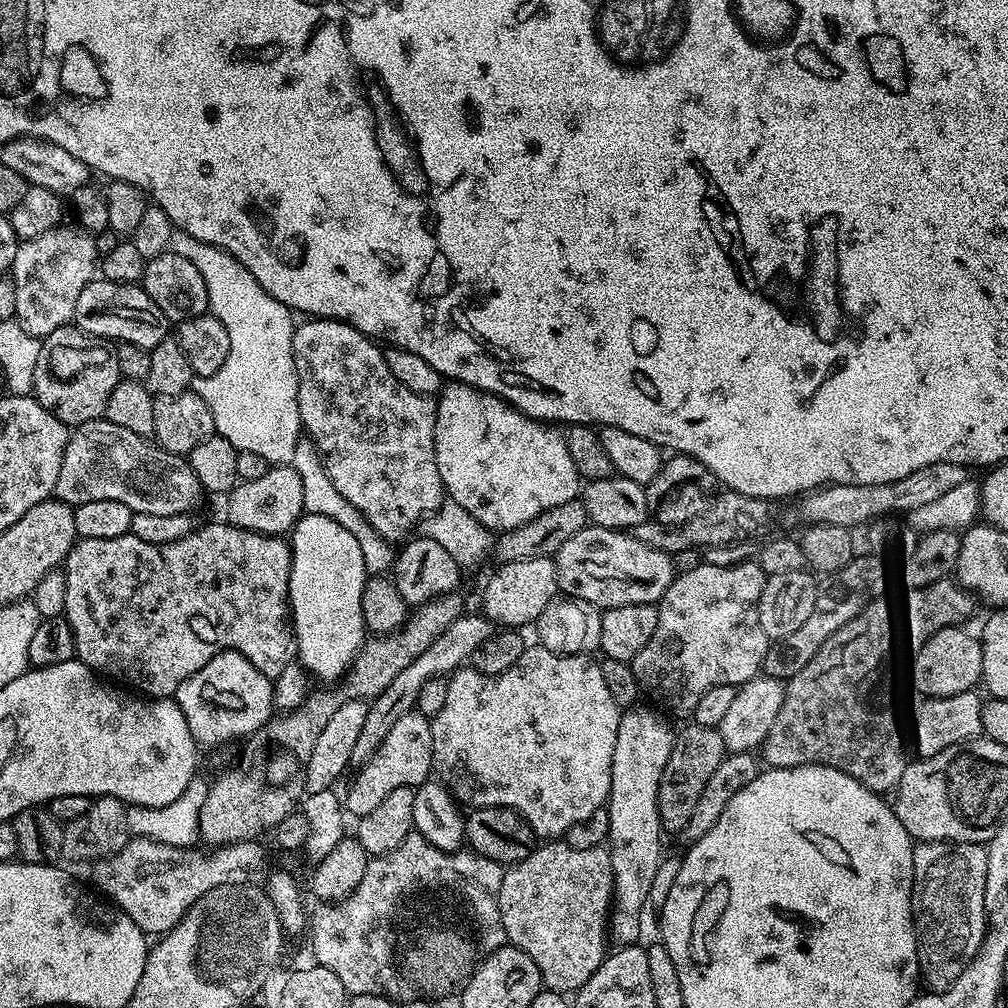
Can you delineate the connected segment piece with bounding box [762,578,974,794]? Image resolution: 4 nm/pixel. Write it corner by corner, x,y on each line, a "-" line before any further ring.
952,578
939,580
933,584
926,585
924,588
909,588
903,594
905,596
900,596
897,600
884,601
882,600
883,598
876,598
866,603
852,620
846,622
840,629
830,634
822,642
820,648
810,658
809,662
806,663
806,666
802,670
798,670
796,676
787,681
784,689
784,701
762,745
762,753
764,752
765,760
763,760
763,763
768,768
793,768
803,764
830,766
834,770
842,770
846,774
850,774
850,778
862,782
862,786
866,786
871,792
881,794
891,793
896,785
899,784
902,774
910,762
910,755
908,756
908,748
910,752
910,720
908,724
908,715
912,712
912,695
915,694
916,688
918,692
918,689
921,687
920,655
922,650
926,646
926,642
930,642
932,635
938,630
963,625
965,623
963,620
972,612
972,599
974,599
973,593
967,587
961,586

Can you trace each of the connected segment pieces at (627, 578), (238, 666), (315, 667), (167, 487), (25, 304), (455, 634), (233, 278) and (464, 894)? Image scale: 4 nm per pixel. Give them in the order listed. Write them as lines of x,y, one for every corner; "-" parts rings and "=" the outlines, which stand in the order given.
586,526
556,551
556,586
565,596
582,598
603,610
631,604
656,604
672,585
672,557
654,550
627,531
=
220,652
210,658
202,670
190,674
190,678
178,686
174,699
201,749
228,744
239,736
251,736
268,723
274,712
272,681
254,666
254,662
237,652
=
305,512
297,524
292,527
290,533
290,547
292,549
292,565
290,566
290,582
288,583
288,606
290,609
290,627
294,637
294,656
301,668
313,677
324,680
320,682
336,682
348,673
348,667
354,662
354,658
360,653
360,647
366,639
366,629
364,627
364,618
362,616
362,590
366,582
370,579
370,573
366,570
364,559
362,558
362,546
358,546
358,540
350,530
343,526
338,526
334,518
326,518
326,514
314,514
=
101,418
79,425
69,435
66,454
62,454
62,470
58,470
54,496
55,499
73,506
110,498
113,502
130,506
132,513
173,516
183,512
191,513
192,507
199,502
200,496
202,497
202,489
185,457
176,456
173,452
157,446
147,436
139,436
134,434
134,430
125,430
122,426
114,426
114,422
=
80,226
46,230
38,238
23,241
14,254
10,278
14,282
15,319
31,336
43,338
75,317
78,294
97,275
95,235
=
465,614
458,617
450,626
446,626
446,630
442,630
442,634
438,634
438,638
430,642
427,650
422,650
422,654
418,654
418,658
414,658
414,662
410,662
410,666
406,666
406,670
402,670
402,674
398,674
398,678
394,678
394,682
390,682
390,686
386,686
386,690
382,690
382,694
378,694
376,699
368,704
362,734
358,734
358,742
354,745
352,764
362,765
374,755
378,746
382,746
382,738
390,734
390,726
394,726
394,722
398,722
402,714
415,709
418,690
422,690
422,686
426,686
430,678
447,677
457,668
467,665
472,659
474,650
478,650
478,646
482,646
482,642
486,642
486,638
490,638
493,631
492,621
482,614
476,616
=
177,231
172,237
171,251
182,254
182,258
190,258
194,267
202,273
206,281
208,306
211,315
226,326
226,334
230,334
230,350
226,354
226,362
214,374
197,379
194,390
210,406
214,415
217,435
220,435
237,451
258,455
266,459
269,465
291,463
297,442
302,438
303,424
298,410
298,378
292,357
292,333
294,331
294,313
282,302
275,300
262,286
258,286
258,278
238,262
226,250
213,244
202,242
184,232
=
413,830
408,837
394,851
369,859
366,866
366,874
362,874
362,882
351,892
345,900
335,902
320,902
310,912
310,936
312,932
312,952
316,955
315,963
321,968
338,974
338,982
342,982
344,991
357,996
358,994
378,994
386,996
393,1002
401,1005
415,1000
444,1000
447,996
455,997
464,991
468,985
468,979
474,974
474,970
494,950
505,947
506,937
502,926
502,914
500,913
500,891
502,890
502,878
505,865
494,862
485,856
478,856
471,850
457,850
443,852
438,846
426,842
421,832

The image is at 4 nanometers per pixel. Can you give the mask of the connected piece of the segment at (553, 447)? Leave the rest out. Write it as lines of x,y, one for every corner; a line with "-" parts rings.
445,383
435,401
434,454
447,499
462,506
466,514
482,522
493,534
526,526
526,522
538,518
538,514
562,506
562,502
577,499
582,478
570,459
564,432
559,427
542,420
531,420
502,397
479,392
469,384

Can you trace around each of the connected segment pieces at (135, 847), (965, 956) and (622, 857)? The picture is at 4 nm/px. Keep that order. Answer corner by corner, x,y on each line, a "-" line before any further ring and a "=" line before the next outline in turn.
137,836
129,839
128,844
118,850
118,854
95,865
96,884
101,888
99,891
145,934
163,934
172,931
188,912
188,907
210,889
227,884
260,886
265,883
270,871
268,856
256,840
216,846
208,853
196,851
195,847
175,848
=
949,840
942,842
920,842
912,849
914,858
914,878
912,879
912,923
916,926
916,953
920,959
920,974
923,983
928,983
927,987
932,990
943,990
949,988
962,974
962,970
976,956
976,951
980,949
980,943
984,941
986,933
986,922
984,924
984,915
986,915
986,860
988,849
982,844
955,844
=
635,704
621,711
611,762
611,793
606,805
610,818
611,870
615,875
609,933
620,946
639,941
642,908
647,905
650,885
664,856
657,792
662,770
673,749
675,733
657,709
646,706

